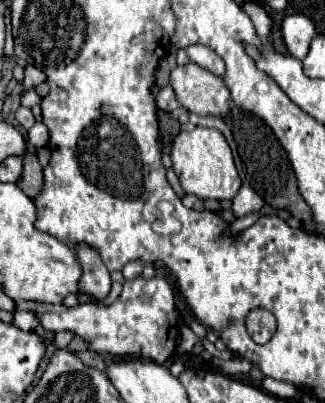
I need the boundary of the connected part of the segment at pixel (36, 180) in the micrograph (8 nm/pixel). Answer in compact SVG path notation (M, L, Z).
M25 152L23 156L23 172L17 180L19 188L29 196L35 198L43 186L43 168L35 156L35 152Z

